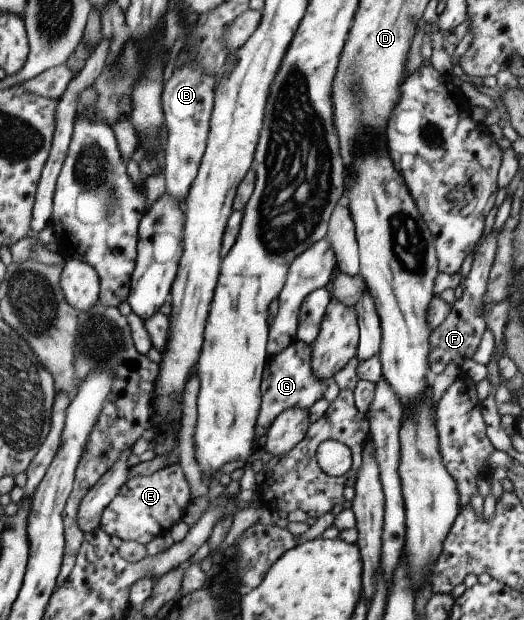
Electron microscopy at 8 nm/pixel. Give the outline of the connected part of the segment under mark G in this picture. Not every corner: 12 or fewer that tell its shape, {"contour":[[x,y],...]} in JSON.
{"contour":[[295,340],[267,357],[255,420],[260,446],[283,410],[308,409],[326,383],[310,345]]}

